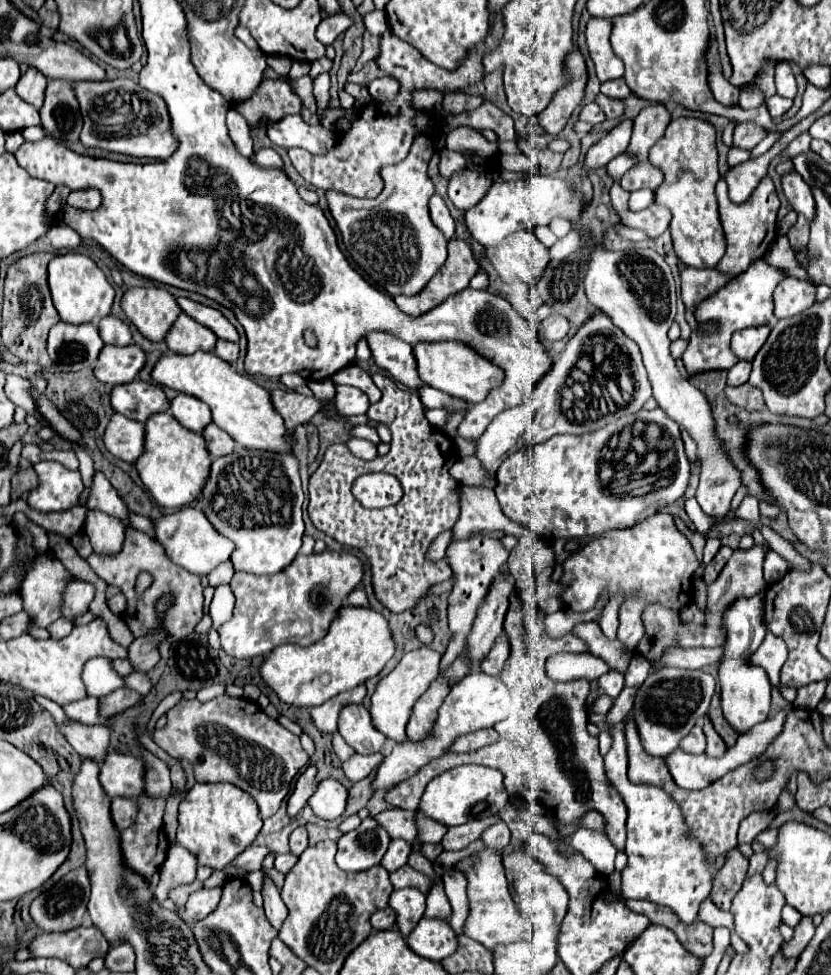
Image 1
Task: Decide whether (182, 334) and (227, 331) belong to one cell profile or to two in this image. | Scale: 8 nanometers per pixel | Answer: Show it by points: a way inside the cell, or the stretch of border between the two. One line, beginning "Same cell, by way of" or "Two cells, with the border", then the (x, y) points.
Two cells, with the border (182, 312), (189, 315), (190, 318), (195, 319), (195, 321), (197, 321), (197, 323), (200, 323), (202, 326), (208, 327), (218, 337), (218, 340)

